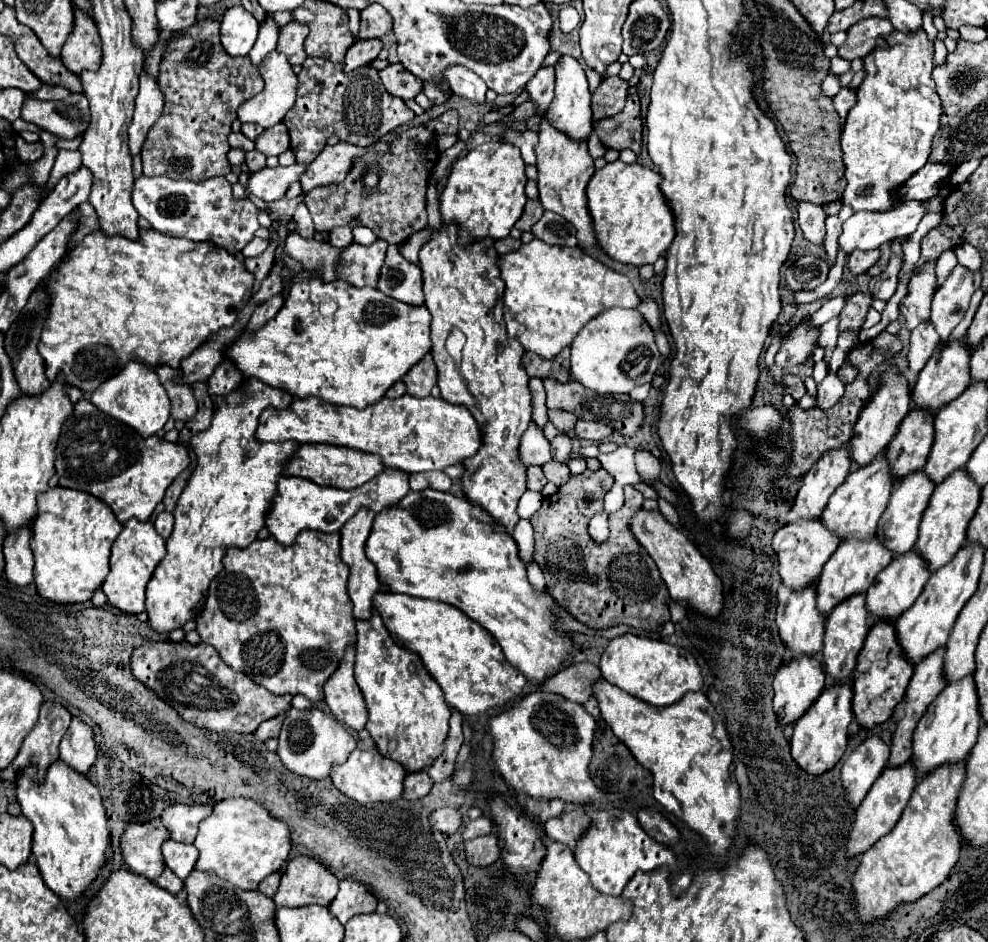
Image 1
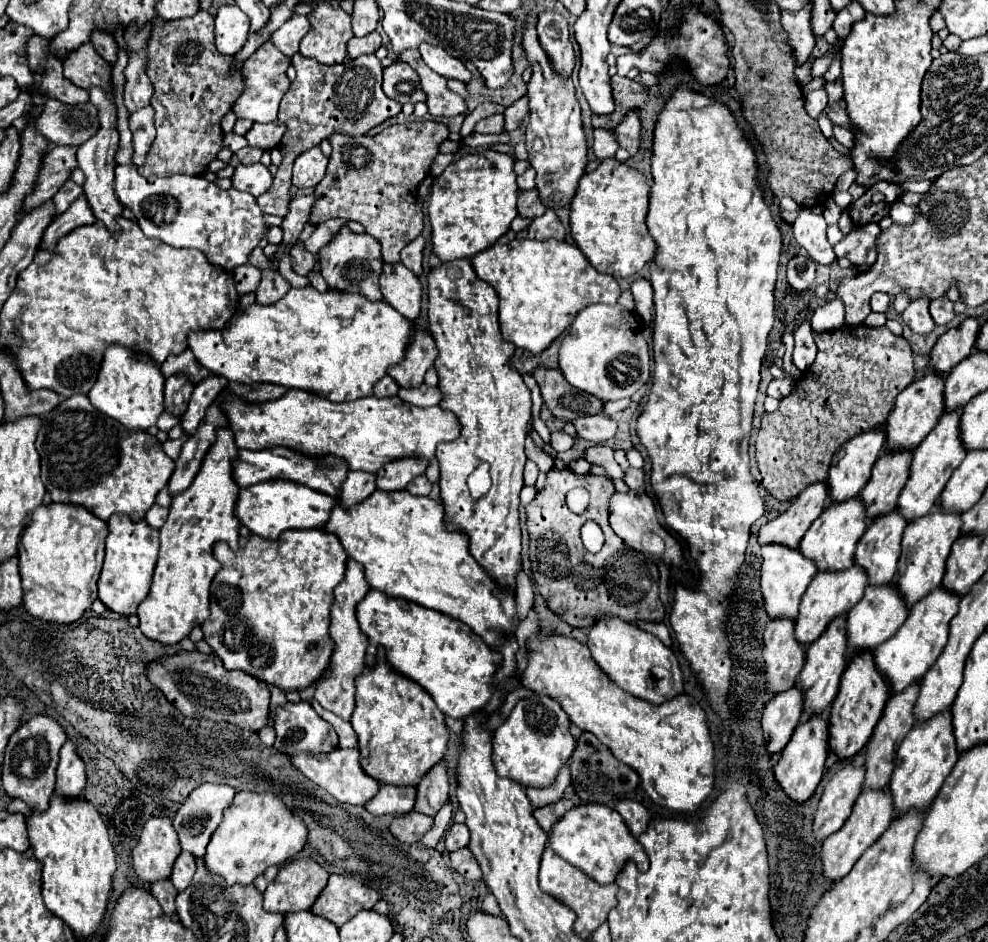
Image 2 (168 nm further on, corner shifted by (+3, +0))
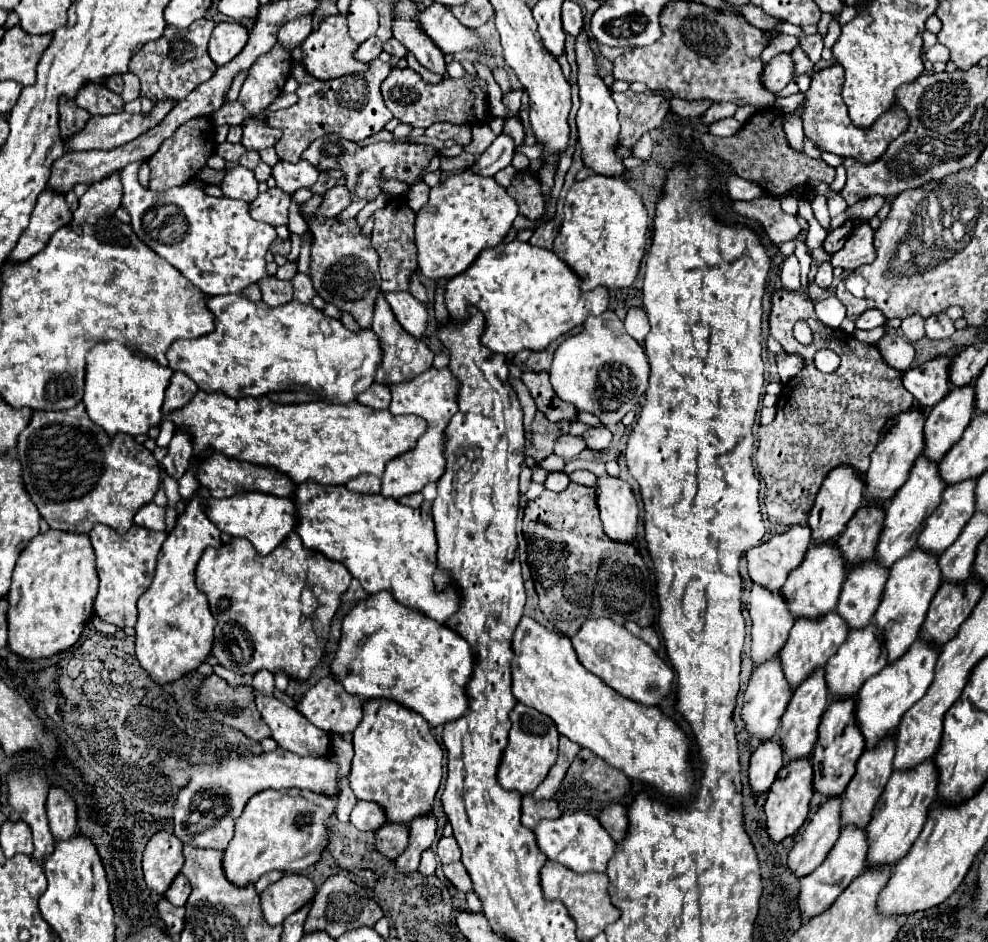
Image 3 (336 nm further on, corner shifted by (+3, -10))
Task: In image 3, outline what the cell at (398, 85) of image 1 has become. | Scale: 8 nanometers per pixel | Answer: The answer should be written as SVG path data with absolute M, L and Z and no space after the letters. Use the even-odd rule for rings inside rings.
M394 67L386 81L382 83L382 99L386 107L392 111L394 119L406 123L410 127L430 127L432 123L446 121L452 125L484 125L488 123L488 87L486 81L478 75L464 75L458 79L444 77L438 85L422 81L420 73L414 69L398 69Z

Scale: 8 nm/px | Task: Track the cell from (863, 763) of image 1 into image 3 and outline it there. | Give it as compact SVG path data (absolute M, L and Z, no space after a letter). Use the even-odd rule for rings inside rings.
M840 797L828 799L808 821L790 849L786 869L796 877L812 873L830 853L840 835Z

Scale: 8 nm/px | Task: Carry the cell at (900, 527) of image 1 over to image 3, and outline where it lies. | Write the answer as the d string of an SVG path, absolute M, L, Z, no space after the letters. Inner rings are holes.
M876 561L864 563L848 571L836 613L844 619L848 629L862 629L872 623L874 609L878 609L880 595L886 585L888 571Z

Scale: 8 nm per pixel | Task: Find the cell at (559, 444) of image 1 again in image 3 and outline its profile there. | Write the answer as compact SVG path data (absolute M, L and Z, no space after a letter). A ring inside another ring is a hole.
M562 435L558 441L556 441L556 447L554 447L554 453L560 455L562 459L572 459L576 457L578 453L582 453L586 449L586 443L582 437L574 437L574 435Z

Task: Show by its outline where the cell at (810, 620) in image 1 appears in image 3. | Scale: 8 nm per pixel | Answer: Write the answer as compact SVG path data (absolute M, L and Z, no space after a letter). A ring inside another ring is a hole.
M778 659L766 661L758 669L754 669L752 679L750 679L750 683L744 691L744 697L742 697L744 703L742 703L742 709L740 709L740 719L746 725L748 737L756 739L756 743L772 741L776 737L776 731L780 727L780 717L786 711L790 697L792 697L792 691L790 691L788 683L782 675L782 667L780 667Z

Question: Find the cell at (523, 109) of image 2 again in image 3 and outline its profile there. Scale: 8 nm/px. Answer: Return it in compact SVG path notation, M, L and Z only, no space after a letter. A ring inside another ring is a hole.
M498 135L496 141L480 155L480 159L468 167L470 171L474 171L476 175L482 177L492 177L496 175L500 169L508 167L514 155L514 143L508 135Z

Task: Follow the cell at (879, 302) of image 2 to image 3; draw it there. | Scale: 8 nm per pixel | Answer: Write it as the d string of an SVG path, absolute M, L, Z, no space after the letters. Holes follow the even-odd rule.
M870 309L870 311L864 311L864 313L858 317L858 321L856 321L856 329L870 331L870 329L874 329L874 327L882 327L884 321L886 321L886 317L884 317L880 311Z

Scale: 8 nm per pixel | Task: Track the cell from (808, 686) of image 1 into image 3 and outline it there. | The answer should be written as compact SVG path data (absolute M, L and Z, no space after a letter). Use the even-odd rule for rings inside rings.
M774 741L762 743L762 747L752 753L748 767L748 785L754 797L764 795L772 787L782 765L782 747L778 747Z

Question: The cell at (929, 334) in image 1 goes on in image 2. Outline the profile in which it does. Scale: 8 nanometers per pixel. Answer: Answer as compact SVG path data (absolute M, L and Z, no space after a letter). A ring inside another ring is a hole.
M918 297L918 301L912 301L908 305L908 309L902 313L904 325L908 325L914 333L928 335L936 327L936 323L932 321L932 317L928 313L928 305L930 305L930 301L926 301L926 297Z

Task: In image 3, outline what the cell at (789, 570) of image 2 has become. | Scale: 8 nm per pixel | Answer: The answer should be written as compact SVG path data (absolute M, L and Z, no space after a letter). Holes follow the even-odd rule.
M754 585L750 591L748 611L752 619L750 657L754 667L758 667L760 663L778 657L788 639L788 631L794 625L794 619L782 595L778 591L766 591L760 585Z

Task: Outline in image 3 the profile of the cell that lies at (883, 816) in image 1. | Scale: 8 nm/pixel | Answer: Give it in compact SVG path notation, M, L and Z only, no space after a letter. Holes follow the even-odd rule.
M854 825L844 827L844 831L838 837L838 843L832 847L830 855L822 861L822 865L818 869L814 869L810 875L800 879L798 907L800 907L802 921L808 921L808 919L824 913L838 899L838 895L852 883L852 879L856 879L864 871L862 867L866 863L866 851L868 851L866 831L858 829Z

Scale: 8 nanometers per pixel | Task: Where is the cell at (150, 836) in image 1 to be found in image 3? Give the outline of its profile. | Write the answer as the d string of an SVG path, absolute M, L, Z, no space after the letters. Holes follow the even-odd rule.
M166 831L156 833L146 843L142 859L146 885L156 893L164 893L180 873L182 863L184 863L182 841L178 841L176 835Z

